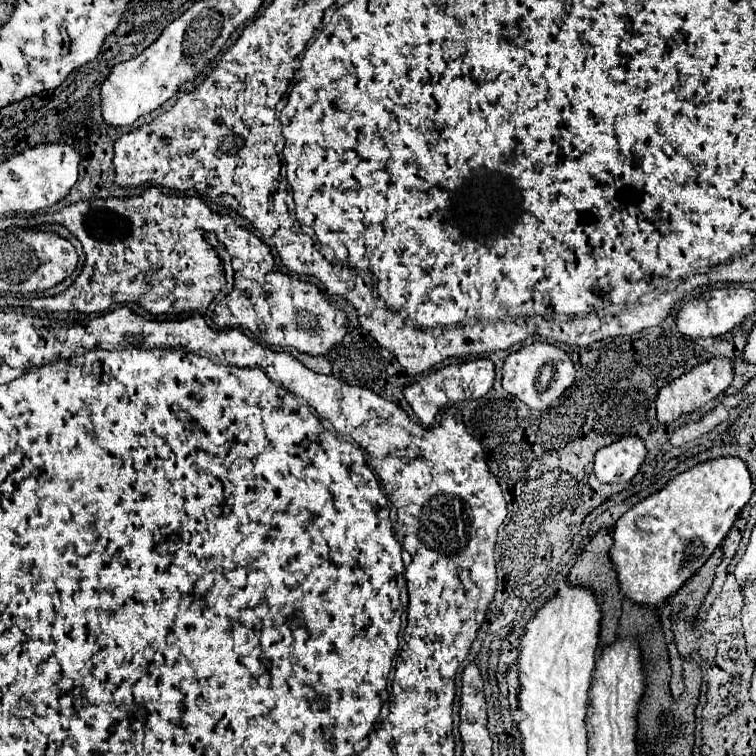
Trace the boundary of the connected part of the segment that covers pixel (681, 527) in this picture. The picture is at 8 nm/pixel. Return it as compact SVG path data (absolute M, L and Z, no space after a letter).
M719 457L697 463L685 473L673 477L661 491L633 505L613 527L611 561L615 563L623 593L637 603L659 605L663 599L673 595L719 547L727 537L739 511L749 503L753 495L751 475L747 465L737 457Z

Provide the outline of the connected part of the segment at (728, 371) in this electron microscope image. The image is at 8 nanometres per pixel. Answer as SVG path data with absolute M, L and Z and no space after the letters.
M717 357L717 359L709 359L709 361L703 361L699 363L697 367L693 367L691 371L683 373L679 379L667 383L657 399L655 399L655 405L657 405L657 419L661 423L671 423L675 421L677 417L685 415L685 413L693 413L697 411L701 405L709 403L711 399L715 399L719 393L723 393L733 381L733 361L731 359L725 359L725 357Z

